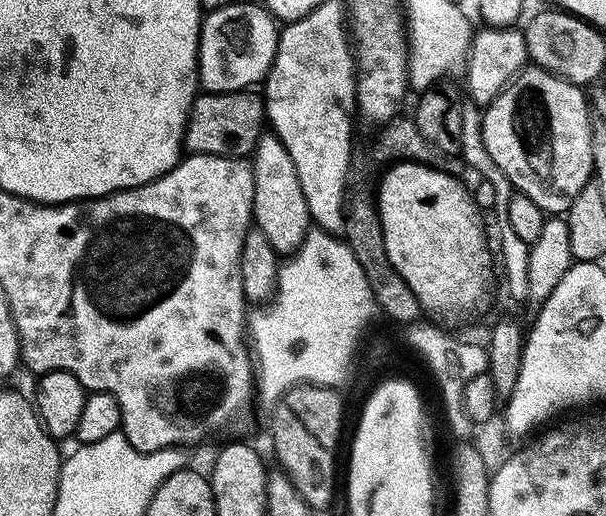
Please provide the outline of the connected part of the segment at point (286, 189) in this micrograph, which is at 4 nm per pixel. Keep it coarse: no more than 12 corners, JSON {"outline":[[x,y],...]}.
{"outline":[[277,135],[249,163],[254,225],[277,255],[301,249],[313,222]]}

